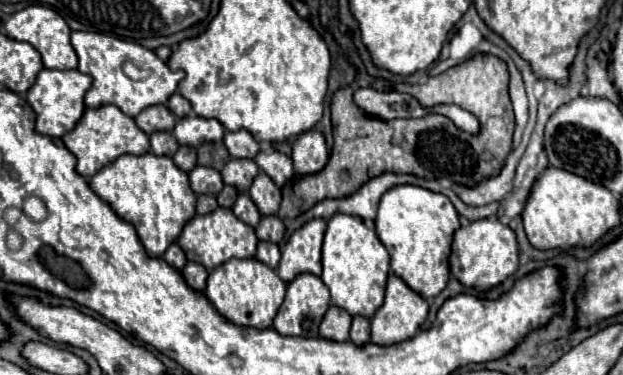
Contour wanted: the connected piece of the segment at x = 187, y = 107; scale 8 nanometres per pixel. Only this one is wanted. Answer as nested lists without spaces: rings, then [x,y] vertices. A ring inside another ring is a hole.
[[[173,93],[173,95],[171,95],[167,107],[173,111],[173,115],[175,115],[177,119],[187,117],[187,115],[193,115],[193,107],[191,107],[191,103],[189,103],[183,95],[179,95],[179,93]]]

